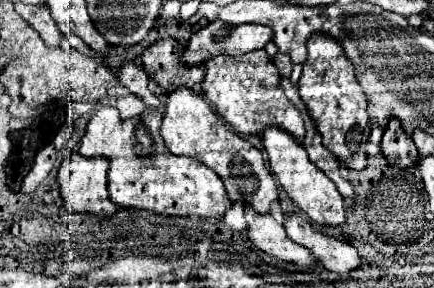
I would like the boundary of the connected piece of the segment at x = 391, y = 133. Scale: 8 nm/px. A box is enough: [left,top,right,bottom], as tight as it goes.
[380,117,418,167]

